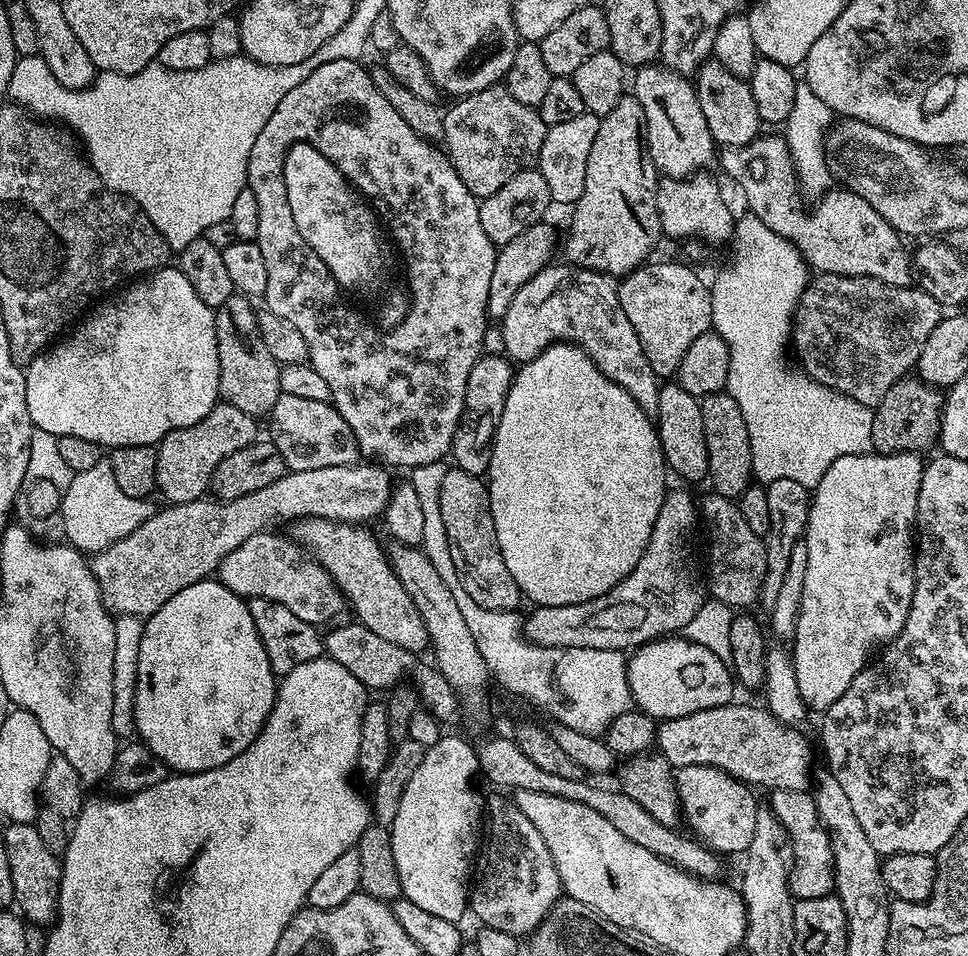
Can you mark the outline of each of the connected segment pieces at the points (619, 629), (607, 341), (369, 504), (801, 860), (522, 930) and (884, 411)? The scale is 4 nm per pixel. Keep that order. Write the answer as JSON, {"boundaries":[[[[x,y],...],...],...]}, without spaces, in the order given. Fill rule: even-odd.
{"boundaries":[[[[669,487],[664,494],[662,510],[654,518],[652,541],[646,546],[638,566],[618,586],[593,600],[578,602],[570,606],[536,606],[523,621],[524,634],[532,644],[547,648],[589,648],[590,650],[618,650],[627,653],[640,648],[652,640],[671,637],[679,633],[698,614],[706,599],[706,588],[702,583],[702,572],[691,564],[692,535],[698,532],[698,500],[684,488]]],[[[567,262],[549,264],[517,290],[510,310],[506,310],[498,327],[505,342],[503,355],[517,365],[530,362],[552,344],[575,344],[606,378],[618,382],[644,412],[655,414],[658,410],[661,377],[654,374],[642,351],[642,342],[638,342],[638,334],[630,326],[630,318],[622,310],[617,281],[604,272],[578,268]]],[[[357,462],[346,466],[322,466],[322,470],[285,471],[278,482],[270,482],[270,486],[262,486],[262,490],[254,490],[254,494],[246,494],[242,498],[234,498],[221,502],[219,499],[201,498],[185,504],[168,504],[164,509],[153,511],[146,522],[142,522],[126,538],[114,542],[91,557],[92,573],[98,582],[104,604],[108,611],[116,616],[138,616],[147,618],[159,608],[166,606],[178,590],[186,590],[199,580],[207,580],[219,569],[222,558],[230,554],[230,550],[238,550],[246,538],[265,530],[275,529],[283,520],[289,522],[306,516],[317,516],[327,520],[338,520],[346,524],[368,522],[383,517],[384,510],[390,502],[394,487],[393,473],[387,467],[375,462]]],[[[775,790],[771,793],[772,813],[780,819],[780,825],[788,834],[790,845],[790,871],[788,889],[796,900],[822,898],[833,895],[836,875],[832,869],[832,840],[820,823],[820,815],[812,800],[812,792],[798,790]]],[[[504,796],[487,797],[486,800],[486,844],[488,849],[483,849],[482,864],[484,869],[479,869],[478,879],[470,892],[470,912],[476,915],[483,927],[494,930],[504,930],[506,934],[517,938],[527,937],[536,931],[538,925],[546,919],[548,913],[557,900],[561,899],[562,889],[558,883],[556,867],[550,858],[550,850],[546,850],[546,842],[538,834],[534,822],[522,814],[515,799]]],[[[909,374],[894,382],[886,390],[886,398],[878,402],[872,413],[872,446],[877,453],[889,456],[895,452],[915,452],[924,454],[928,447],[940,439],[940,414],[945,397],[941,389],[925,380]]]]}

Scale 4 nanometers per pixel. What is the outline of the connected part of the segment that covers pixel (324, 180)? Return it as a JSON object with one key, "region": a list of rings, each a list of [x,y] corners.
{"region":[[[294,144],[289,148],[284,159],[284,177],[286,198],[290,198],[290,214],[294,214],[298,234],[326,262],[337,284],[345,289],[366,287],[380,268],[381,225],[377,213],[340,173],[338,166],[309,144]]]}

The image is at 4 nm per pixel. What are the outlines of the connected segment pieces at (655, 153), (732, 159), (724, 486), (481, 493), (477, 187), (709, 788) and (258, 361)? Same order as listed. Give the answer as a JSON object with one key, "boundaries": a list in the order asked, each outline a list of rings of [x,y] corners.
{"boundaries":[[[[653,62],[635,69],[630,80],[630,92],[642,102],[642,114],[646,114],[646,138],[648,153],[656,164],[657,173],[665,176],[695,176],[703,173],[718,156],[718,145],[712,137],[710,126],[698,106],[695,83],[681,72]]],[[[761,134],[754,142],[741,148],[725,148],[719,153],[718,164],[724,167],[725,174],[740,187],[740,192],[748,203],[747,211],[766,222],[766,226],[770,226],[774,234],[790,241],[804,255],[809,269],[820,274],[829,272],[843,276],[869,276],[899,288],[907,288],[913,283],[914,256],[910,248],[908,252],[904,245],[907,244],[905,237],[896,232],[894,226],[890,226],[890,222],[886,222],[886,218],[882,218],[882,214],[878,214],[878,210],[874,210],[874,206],[866,202],[866,198],[849,192],[843,186],[836,186],[825,191],[817,199],[821,200],[809,212],[800,205],[801,193],[798,191],[796,168],[792,165],[792,155],[788,153],[788,143],[784,141],[783,135]]],[[[726,390],[703,397],[700,400],[700,409],[702,430],[706,433],[706,452],[710,454],[707,479],[712,480],[711,491],[717,496],[739,501],[740,495],[754,482],[750,430],[746,430],[746,418],[742,418],[742,409]]],[[[449,467],[442,481],[438,506],[442,506],[442,522],[446,522],[446,534],[462,565],[468,581],[468,593],[474,602],[478,602],[478,606],[486,606],[486,610],[517,611],[521,607],[522,593],[518,582],[514,582],[510,575],[510,570],[506,570],[506,558],[502,558],[502,550],[498,546],[498,534],[490,514],[487,483],[474,474],[466,474],[466,470]]],[[[566,76],[552,77],[538,111],[518,102],[503,83],[459,97],[453,104],[456,105],[444,112],[442,148],[466,190],[478,198],[494,194],[514,174],[524,172],[539,161],[548,126],[558,126],[558,122],[578,118],[578,114],[585,112],[578,89]]],[[[686,766],[679,769],[675,777],[682,816],[685,821],[688,819],[693,828],[691,831],[717,854],[747,853],[754,838],[754,818],[758,807],[758,801],[752,797],[753,789],[714,766]]],[[[233,294],[214,311],[216,337],[218,338],[218,362],[220,363],[220,400],[230,406],[238,406],[246,414],[257,418],[267,417],[274,402],[280,397],[281,364],[274,354],[266,350],[262,334],[258,330],[258,308],[247,296]]]]}

